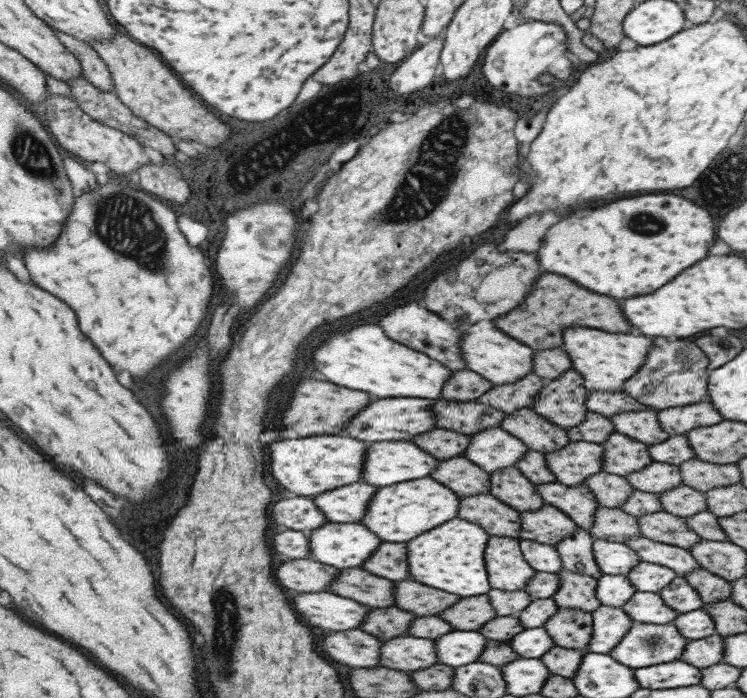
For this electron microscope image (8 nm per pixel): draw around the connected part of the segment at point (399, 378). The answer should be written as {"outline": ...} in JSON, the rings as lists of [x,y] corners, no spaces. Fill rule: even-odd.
{"outline":[[[355,326],[347,332],[327,336],[327,340],[311,352],[311,366],[319,370],[327,382],[369,392],[375,398],[437,399],[445,381],[452,375],[451,369],[426,354],[391,342],[379,326]]]}

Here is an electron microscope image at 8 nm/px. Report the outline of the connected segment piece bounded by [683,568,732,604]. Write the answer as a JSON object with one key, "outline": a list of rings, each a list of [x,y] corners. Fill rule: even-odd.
{"outline":[[[697,568],[687,575],[683,575],[685,579],[700,596],[703,603],[717,602],[719,600],[728,600],[731,594],[730,584],[713,574],[709,574],[707,570]]]}

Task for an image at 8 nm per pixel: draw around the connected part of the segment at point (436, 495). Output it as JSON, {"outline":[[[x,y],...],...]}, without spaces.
{"outline":[[[431,477],[379,486],[367,505],[365,516],[359,522],[376,534],[381,542],[407,543],[443,522],[456,517],[460,498],[450,488]]]}

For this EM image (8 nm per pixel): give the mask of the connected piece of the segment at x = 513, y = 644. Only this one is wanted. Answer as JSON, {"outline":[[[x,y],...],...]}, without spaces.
{"outline":[[[543,627],[523,629],[508,641],[509,646],[521,658],[539,659],[554,645]]]}

